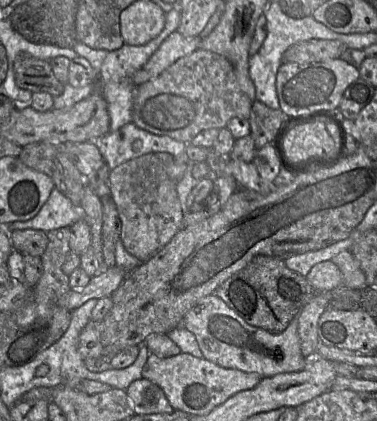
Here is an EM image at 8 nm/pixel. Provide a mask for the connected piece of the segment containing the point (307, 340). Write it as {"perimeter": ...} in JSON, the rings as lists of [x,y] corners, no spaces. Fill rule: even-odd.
{"perimeter":[[[318,293],[304,306],[299,315],[298,335],[304,357],[314,353],[320,344],[318,321],[322,313],[327,309],[330,301],[330,293]]]}

